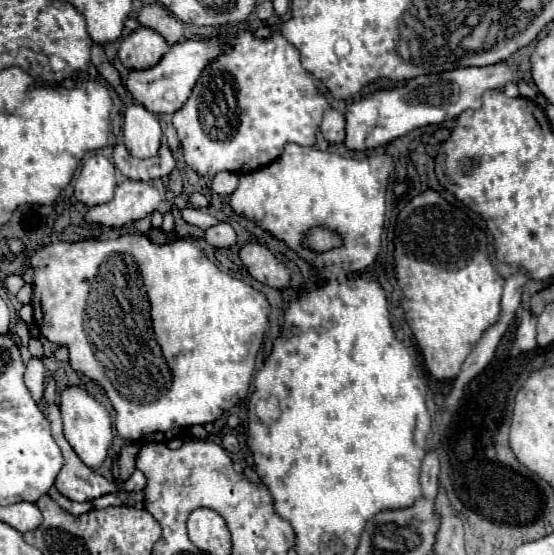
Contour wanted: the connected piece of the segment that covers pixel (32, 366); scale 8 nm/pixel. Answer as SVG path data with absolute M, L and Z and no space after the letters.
M30 358L26 364L26 376L24 382L28 390L32 392L34 400L42 400L42 390L44 390L44 362L42 358Z

